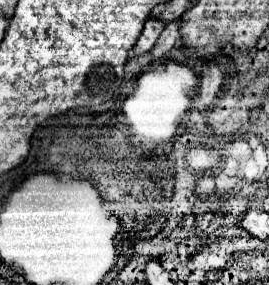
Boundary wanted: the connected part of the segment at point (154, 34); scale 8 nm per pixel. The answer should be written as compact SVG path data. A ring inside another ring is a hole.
M149 17L149 19L145 21L145 27L143 27L141 37L137 39L137 43L135 43L135 47L133 47L133 53L135 53L135 55L145 55L145 53L155 45L155 41L157 41L157 37L161 35L163 27L165 27L165 25L163 25L161 21Z

